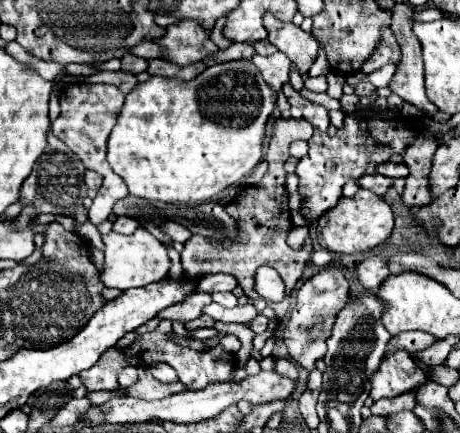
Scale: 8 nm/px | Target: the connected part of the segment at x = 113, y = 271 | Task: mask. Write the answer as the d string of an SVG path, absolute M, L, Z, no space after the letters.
M137 228L129 236L119 236L115 232L109 232L107 236L103 236L103 242L105 242L105 270L101 272L101 280L105 286L127 290L167 278L171 268L167 248L147 228Z

